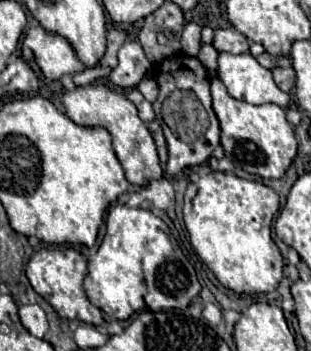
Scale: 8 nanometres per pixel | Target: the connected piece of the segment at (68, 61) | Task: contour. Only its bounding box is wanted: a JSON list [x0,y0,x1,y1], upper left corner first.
[23,25,87,81]

